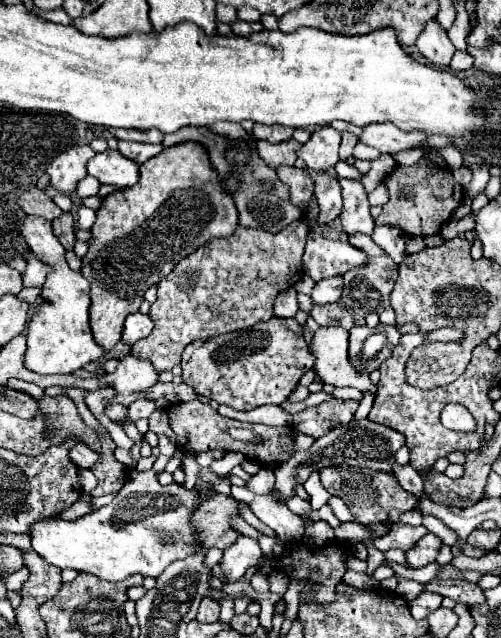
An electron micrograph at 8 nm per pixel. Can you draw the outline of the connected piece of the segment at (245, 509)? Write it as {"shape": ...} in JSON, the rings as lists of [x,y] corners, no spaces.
{"shape":[[[241,504],[239,506],[239,512],[242,518],[250,524],[252,527],[254,527],[256,530],[261,532],[262,534],[269,536],[269,537],[276,537],[275,531],[270,529],[266,524],[264,524],[262,521],[260,521],[254,513],[252,513],[251,509],[246,504]]]}

